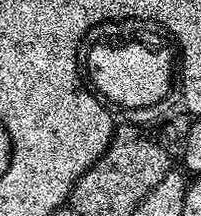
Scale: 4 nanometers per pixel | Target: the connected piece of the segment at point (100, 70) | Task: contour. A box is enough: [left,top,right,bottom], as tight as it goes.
[84,43,176,111]

